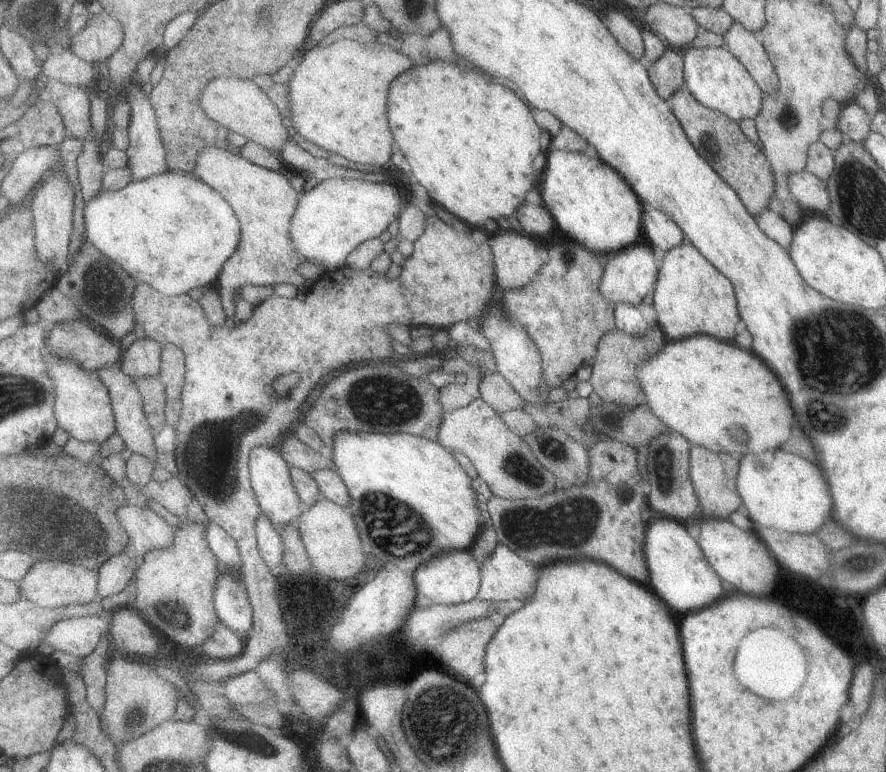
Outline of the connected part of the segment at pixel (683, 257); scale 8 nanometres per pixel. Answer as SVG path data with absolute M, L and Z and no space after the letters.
M689 242L671 248L669 252L663 252L663 264L659 266L653 306L657 312L657 326L671 342L689 336L713 336L717 340L733 344L737 336L735 330L741 316L737 312L737 300L733 294L731 280L727 280Z

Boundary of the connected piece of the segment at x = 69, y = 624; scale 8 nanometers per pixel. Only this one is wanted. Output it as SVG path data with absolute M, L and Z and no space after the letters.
M69 618L61 620L51 634L47 636L47 644L55 650L63 650L65 654L77 656L79 660L91 656L99 644L111 634L111 618Z

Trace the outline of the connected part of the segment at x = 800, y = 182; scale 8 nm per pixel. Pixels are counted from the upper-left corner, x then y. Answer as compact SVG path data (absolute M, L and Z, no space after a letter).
M803 170L791 174L787 180L789 180L789 190L801 208L809 208L817 212L825 212L827 208L831 208L827 182L823 182L821 178Z

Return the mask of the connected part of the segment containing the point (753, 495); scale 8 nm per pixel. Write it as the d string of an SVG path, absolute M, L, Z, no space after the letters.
M783 448L739 456L737 494L755 528L773 528L787 534L815 534L831 516L833 498L823 470Z

